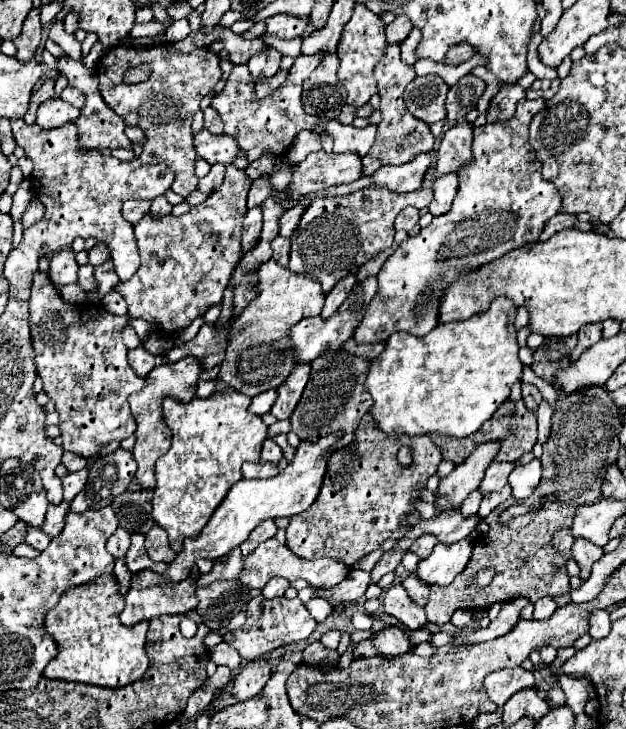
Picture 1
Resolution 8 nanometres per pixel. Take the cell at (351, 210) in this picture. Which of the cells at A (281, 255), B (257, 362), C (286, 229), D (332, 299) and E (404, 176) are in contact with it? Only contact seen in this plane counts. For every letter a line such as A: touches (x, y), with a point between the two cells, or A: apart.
A: touches (289, 251)
B: touches (308, 278)
C: touches (299, 221)
D: touches (340, 279)
E: touches (393, 190)

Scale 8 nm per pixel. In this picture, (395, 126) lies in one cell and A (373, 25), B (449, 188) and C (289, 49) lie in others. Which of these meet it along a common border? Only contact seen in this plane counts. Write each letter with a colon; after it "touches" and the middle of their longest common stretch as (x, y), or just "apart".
A: touches (374, 67)
B: apart
C: apart

